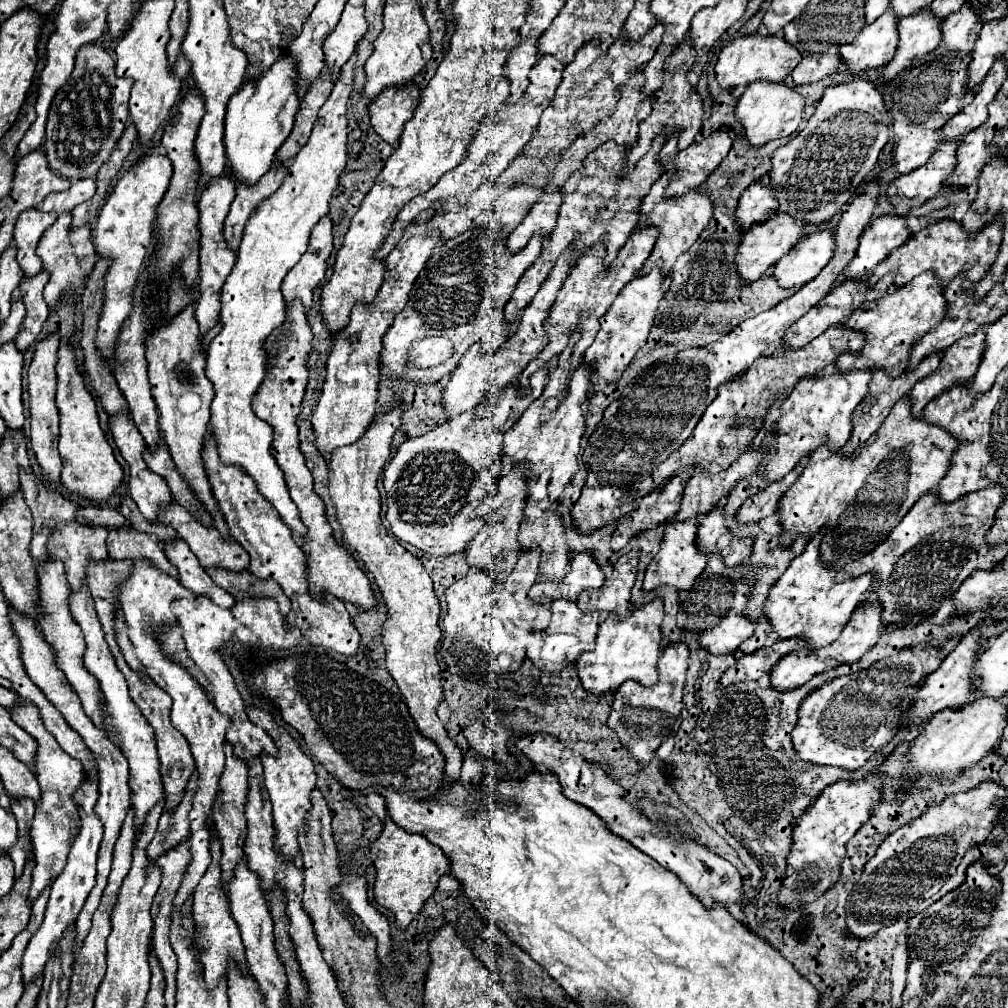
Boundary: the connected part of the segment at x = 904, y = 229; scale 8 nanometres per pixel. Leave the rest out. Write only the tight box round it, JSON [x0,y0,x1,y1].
[838,214,910,280]

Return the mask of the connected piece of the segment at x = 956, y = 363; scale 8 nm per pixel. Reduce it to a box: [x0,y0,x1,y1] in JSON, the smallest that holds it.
[910,328,986,416]

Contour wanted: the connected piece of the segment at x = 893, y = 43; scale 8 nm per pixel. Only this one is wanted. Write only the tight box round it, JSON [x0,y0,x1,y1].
[840,10,898,72]

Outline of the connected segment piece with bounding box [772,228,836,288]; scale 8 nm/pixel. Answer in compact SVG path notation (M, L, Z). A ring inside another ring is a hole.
M820 228L814 234L802 236L802 240L776 262L772 274L786 288L800 288L802 284L810 282L814 276L820 274L820 270L834 256L834 248L834 230Z

